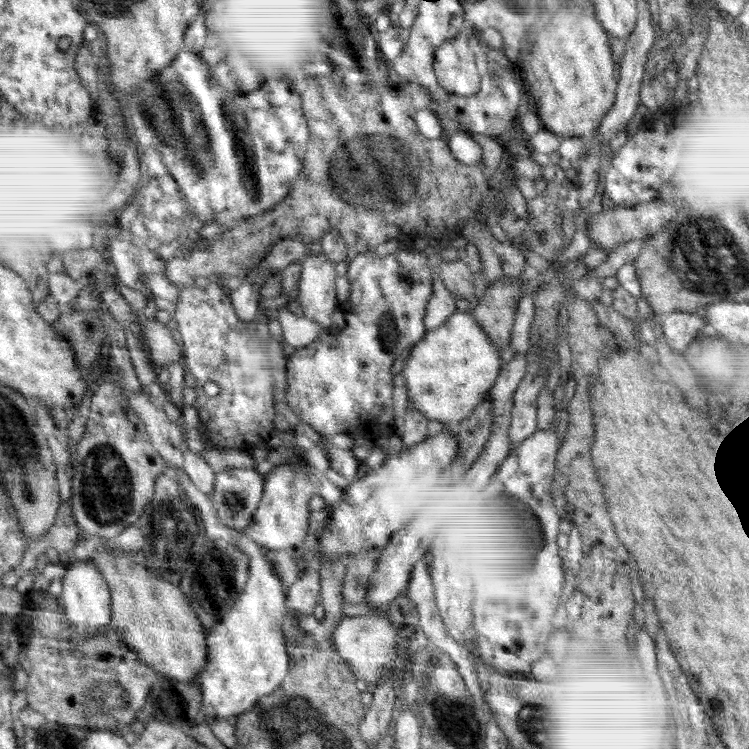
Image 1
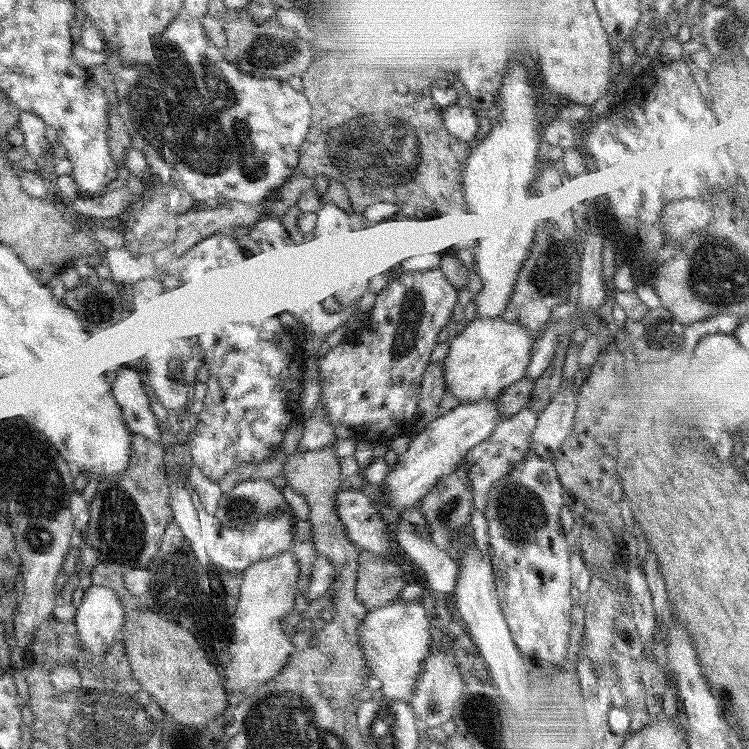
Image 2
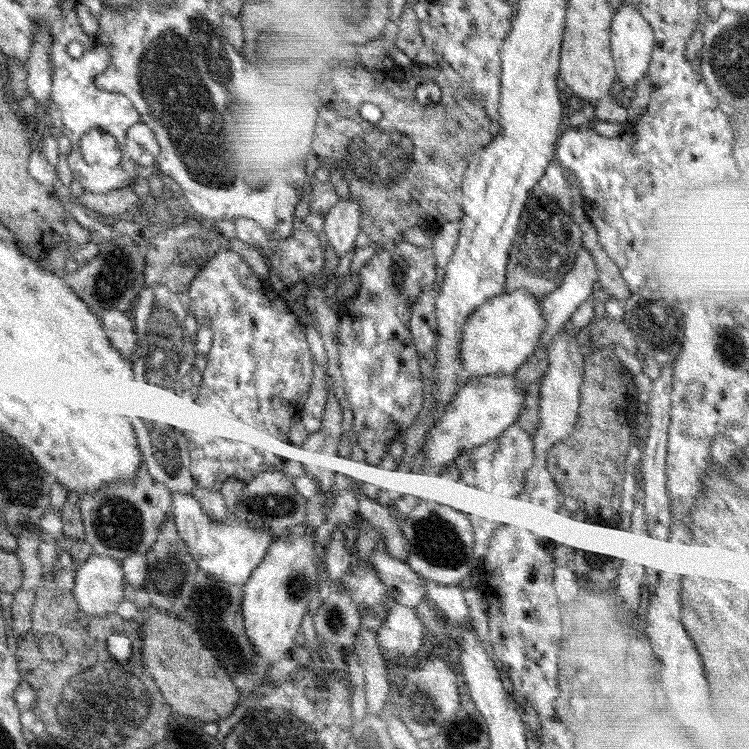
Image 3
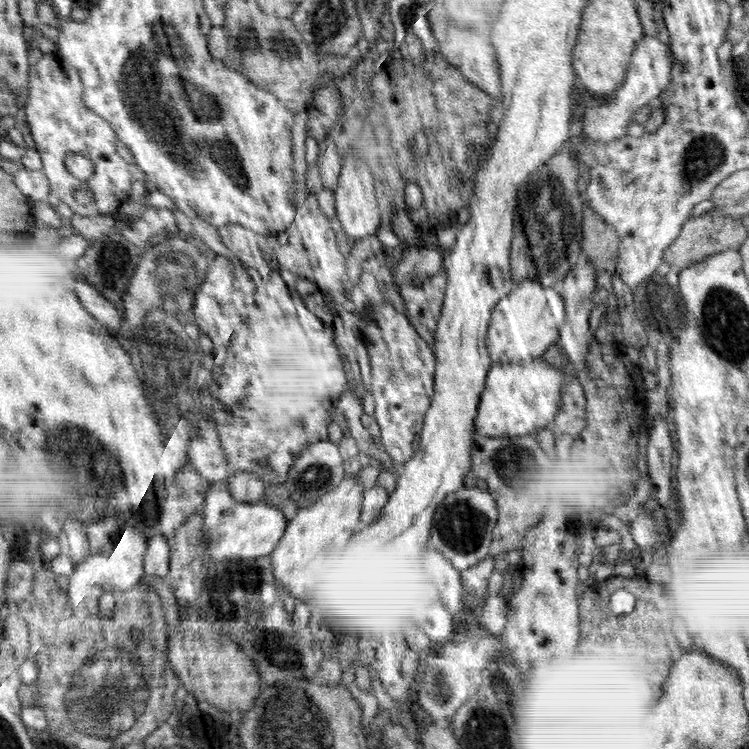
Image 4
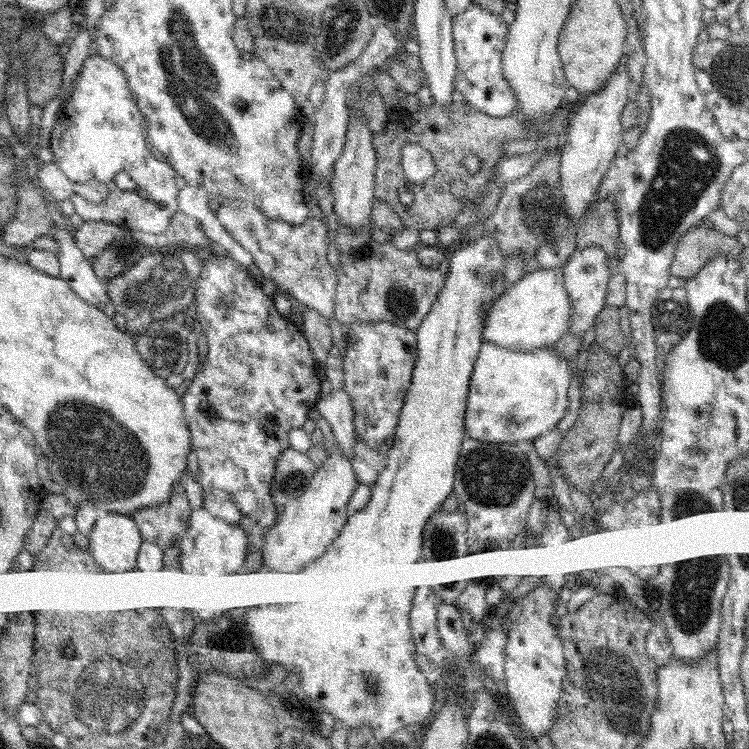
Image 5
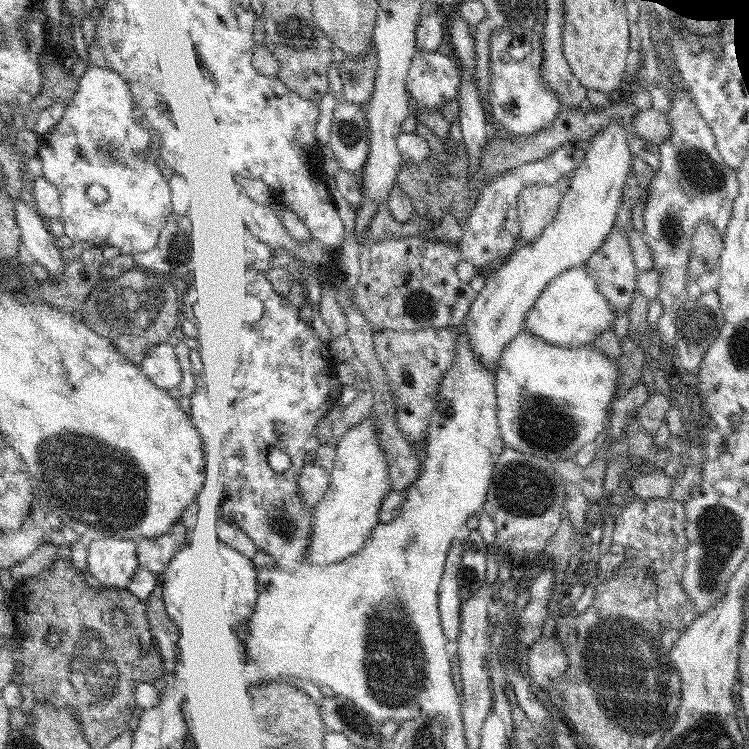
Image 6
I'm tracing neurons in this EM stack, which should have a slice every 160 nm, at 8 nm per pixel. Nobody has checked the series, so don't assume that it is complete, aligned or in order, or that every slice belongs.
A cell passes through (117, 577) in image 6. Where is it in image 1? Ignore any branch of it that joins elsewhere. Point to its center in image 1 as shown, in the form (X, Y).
(87, 594)

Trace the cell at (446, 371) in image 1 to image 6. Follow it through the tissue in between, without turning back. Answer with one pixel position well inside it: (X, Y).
(571, 312)

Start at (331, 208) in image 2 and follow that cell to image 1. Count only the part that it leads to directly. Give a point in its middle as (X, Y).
(317, 295)

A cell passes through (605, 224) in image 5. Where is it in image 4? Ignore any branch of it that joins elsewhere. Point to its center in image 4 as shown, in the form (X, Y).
(600, 245)

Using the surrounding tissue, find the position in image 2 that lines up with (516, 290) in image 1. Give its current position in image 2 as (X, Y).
(533, 299)

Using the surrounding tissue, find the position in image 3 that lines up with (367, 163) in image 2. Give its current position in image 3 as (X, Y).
(371, 171)

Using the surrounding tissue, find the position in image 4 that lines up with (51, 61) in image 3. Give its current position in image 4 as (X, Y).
(19, 86)

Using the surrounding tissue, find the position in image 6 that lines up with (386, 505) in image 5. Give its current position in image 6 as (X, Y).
(410, 514)

